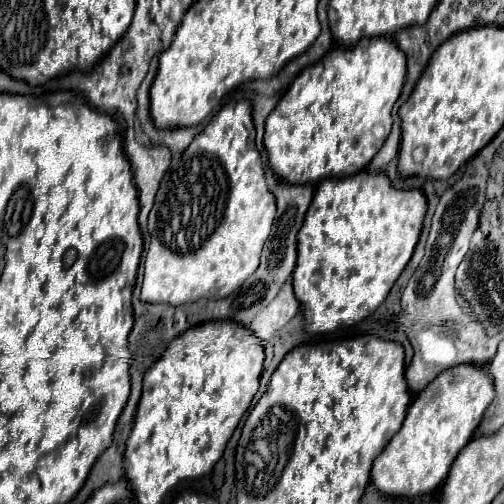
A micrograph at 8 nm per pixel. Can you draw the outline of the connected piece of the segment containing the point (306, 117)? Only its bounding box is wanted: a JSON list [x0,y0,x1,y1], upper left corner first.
[263,36,405,184]

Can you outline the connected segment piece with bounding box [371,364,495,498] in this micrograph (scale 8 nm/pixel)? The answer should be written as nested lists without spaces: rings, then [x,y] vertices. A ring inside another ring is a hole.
[[[461,364],[443,370],[413,400],[401,430],[375,458],[371,468],[373,486],[391,498],[415,498],[439,488],[459,450],[471,440],[493,396],[493,378],[487,368]]]

